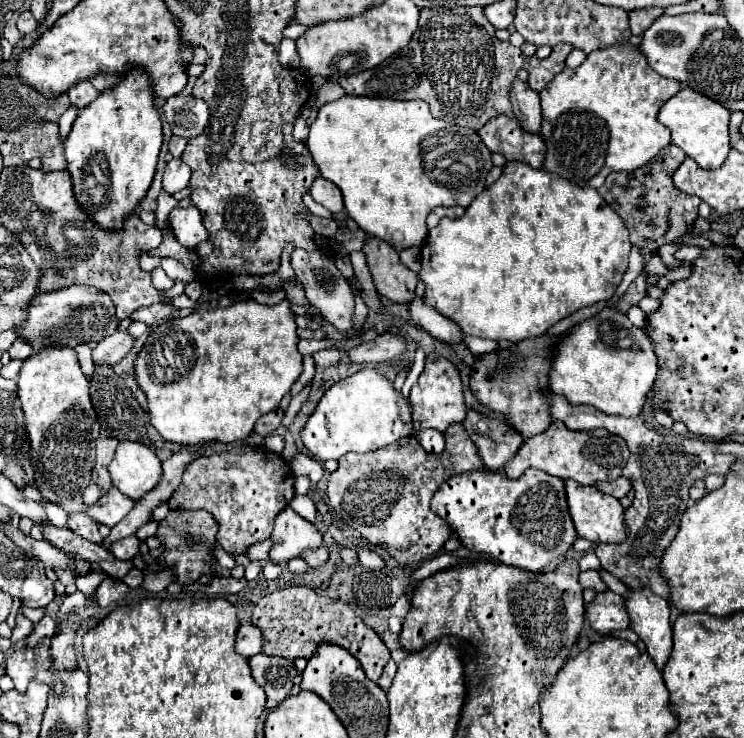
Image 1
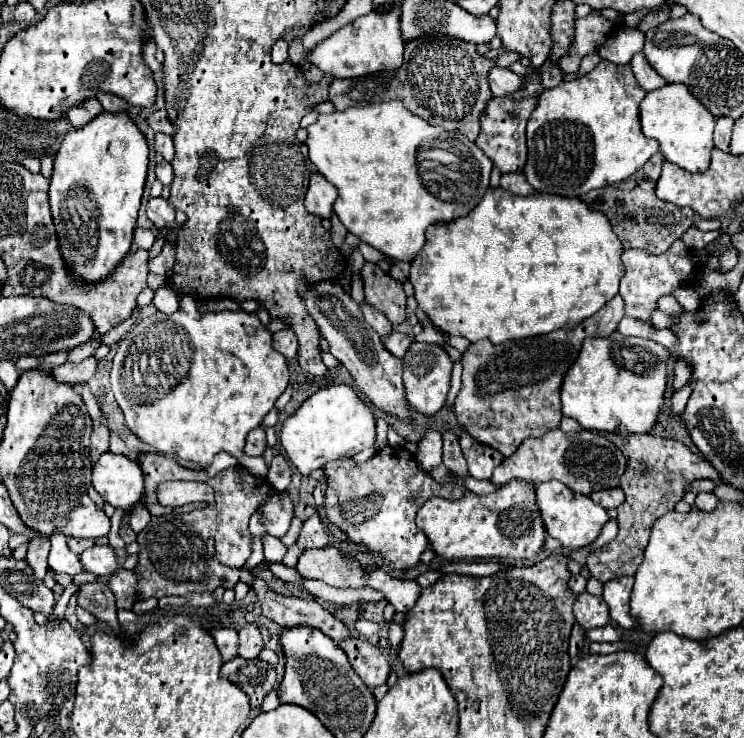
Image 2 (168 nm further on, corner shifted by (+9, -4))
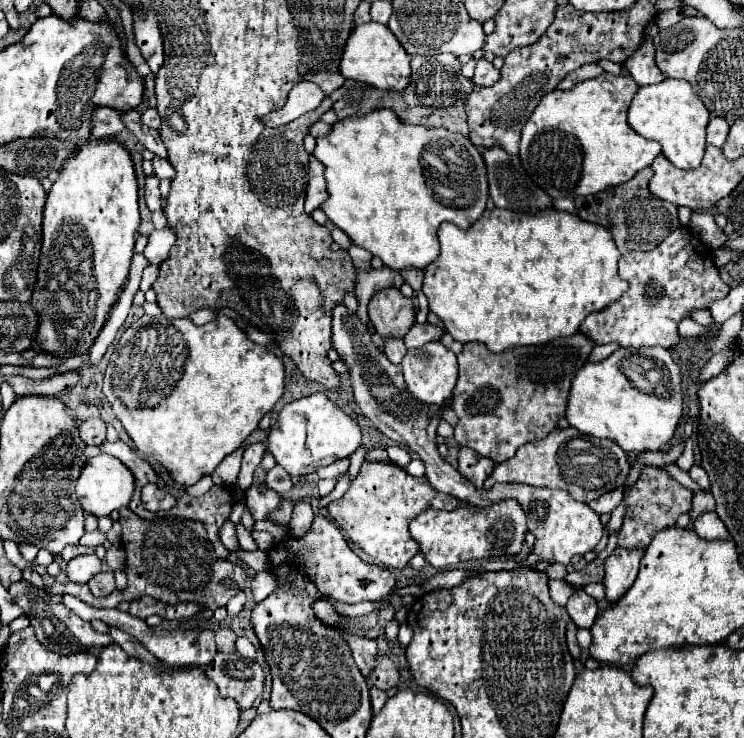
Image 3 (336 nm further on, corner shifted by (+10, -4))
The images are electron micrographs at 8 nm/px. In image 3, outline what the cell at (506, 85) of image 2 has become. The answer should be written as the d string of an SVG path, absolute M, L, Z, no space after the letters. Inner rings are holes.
M487 59L475 61L475 75L473 75L475 85L493 85L497 77L499 77L499 71Z

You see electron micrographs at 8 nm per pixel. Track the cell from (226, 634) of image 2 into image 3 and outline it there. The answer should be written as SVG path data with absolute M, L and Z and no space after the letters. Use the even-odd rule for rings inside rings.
M63 595L63 601L61 601L71 613L75 613L77 617L85 619L85 621L93 621L93 619L99 619L111 627L119 627L123 629L125 633L133 635L137 641L141 641L147 651L151 651L159 661L163 661L165 665L173 667L173 669L189 669L189 667L205 667L209 665L209 661L213 661L213 653L217 653L217 647L215 647L215 633L211 629L189 629L189 631L155 631L151 629L143 619L137 619L133 617L131 613L125 613L125 611L119 611L119 609L97 609L97 607L91 607L87 603L83 603L81 599L73 597L73 595Z

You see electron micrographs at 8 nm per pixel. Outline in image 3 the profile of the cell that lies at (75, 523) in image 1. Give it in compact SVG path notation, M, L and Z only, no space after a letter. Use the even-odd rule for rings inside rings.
M75 545L75 547L65 547L63 553L61 553L61 557L63 557L63 561L71 561L71 559L77 557L77 555L89 555L89 553L95 553L95 549L93 549L93 547Z

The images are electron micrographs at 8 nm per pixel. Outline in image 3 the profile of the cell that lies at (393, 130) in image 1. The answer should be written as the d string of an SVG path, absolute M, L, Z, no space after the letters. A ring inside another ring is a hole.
M377 109L365 117L337 121L327 137L317 139L313 155L325 165L327 179L329 199L321 205L321 211L335 227L347 233L355 245L377 255L383 265L393 271L403 271L405 267L425 271L425 267L439 257L439 225L449 221L461 229L469 229L487 205L489 191L481 151L459 133L405 125L393 117L391 109Z

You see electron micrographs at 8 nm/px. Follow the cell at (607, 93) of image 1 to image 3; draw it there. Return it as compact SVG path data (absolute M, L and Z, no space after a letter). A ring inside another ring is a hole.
M611 75L577 83L567 91L553 91L541 99L521 133L521 163L551 197L595 195L617 187L661 153L661 147L635 133L627 123L627 109L639 85L631 75Z

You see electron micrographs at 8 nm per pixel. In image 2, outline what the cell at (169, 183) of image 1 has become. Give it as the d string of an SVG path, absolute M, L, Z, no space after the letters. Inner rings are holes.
M160 161L156 165L156 179L162 181L162 185L172 185L172 181L174 181L174 169L172 169L172 165L166 163L166 161Z

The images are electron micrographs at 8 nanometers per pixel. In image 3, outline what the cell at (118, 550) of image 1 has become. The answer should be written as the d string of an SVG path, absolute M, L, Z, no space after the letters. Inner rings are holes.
M79 555L65 565L65 577L71 583L87 583L99 571L103 571L103 561L97 555Z

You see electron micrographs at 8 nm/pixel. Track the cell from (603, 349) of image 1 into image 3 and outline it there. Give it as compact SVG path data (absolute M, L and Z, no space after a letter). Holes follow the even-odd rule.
M617 349L601 363L587 363L571 385L567 419L585 435L609 439L625 453L665 451L683 415L681 369L667 349ZM659 369L661 395L647 383L647 373Z

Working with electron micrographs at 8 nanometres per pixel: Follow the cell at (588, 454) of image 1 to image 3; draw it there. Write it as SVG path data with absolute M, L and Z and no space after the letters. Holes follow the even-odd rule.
M575 427L569 429L553 429L545 439L525 443L517 449L517 453L495 465L493 473L485 481L485 489L491 489L495 483L523 483L533 487L547 487L547 489L563 489L575 501L589 503L603 493L613 489L621 489L631 465L627 453L621 451L611 441L601 441L599 437L589 437L577 431Z

